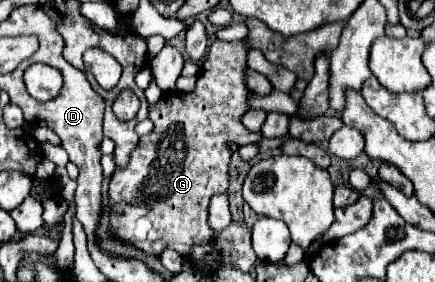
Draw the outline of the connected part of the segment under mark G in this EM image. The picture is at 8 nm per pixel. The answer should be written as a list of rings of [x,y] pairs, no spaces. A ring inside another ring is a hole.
[[[259,19],[245,21],[249,35],[243,41],[219,41],[215,39],[209,49],[209,59],[203,61],[197,85],[191,93],[171,91],[165,93],[155,105],[149,107],[149,119],[155,121],[155,129],[141,137],[137,149],[131,153],[129,167],[117,169],[111,177],[109,185],[109,201],[111,201],[111,231],[121,237],[123,241],[143,249],[151,255],[161,255],[165,247],[175,249],[179,255],[187,257],[193,245],[207,245],[213,237],[213,229],[209,227],[209,199],[215,193],[223,193],[229,187],[229,163],[231,163],[231,149],[227,143],[239,141],[253,141],[261,139],[261,131],[249,131],[241,123],[241,117],[249,111],[249,89],[245,85],[245,69],[247,69],[247,53],[249,49],[259,49],[267,61],[285,65],[295,71],[301,79],[311,79],[313,75],[313,61],[317,53],[335,49],[345,27],[343,21],[327,23],[315,31],[283,37],[271,31]]]

